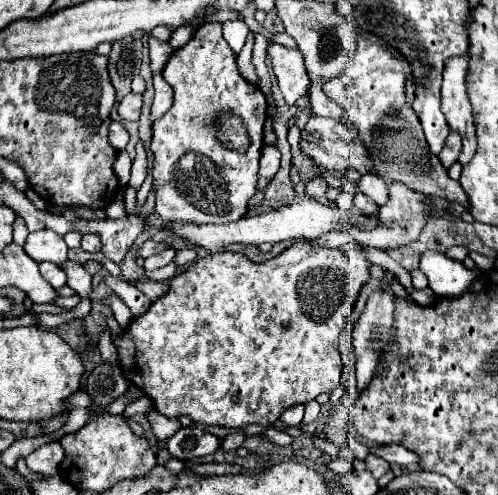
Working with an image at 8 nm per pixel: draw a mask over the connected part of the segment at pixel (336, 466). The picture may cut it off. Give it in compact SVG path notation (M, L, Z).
M345 459L330 460L328 462L328 468L336 474L346 474L353 470L352 462Z

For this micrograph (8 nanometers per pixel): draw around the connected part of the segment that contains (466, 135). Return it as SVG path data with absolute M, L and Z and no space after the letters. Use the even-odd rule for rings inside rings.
M468 54L448 58L444 66L444 84L442 84L442 112L452 130L462 134L462 152L458 162L468 164L476 152L476 130L472 116L472 102L466 88L468 72Z

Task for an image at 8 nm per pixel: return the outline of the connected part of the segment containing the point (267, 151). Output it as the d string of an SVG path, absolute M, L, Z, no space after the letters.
M266 146L262 150L258 171L258 190L264 192L266 184L270 182L280 168L280 152L276 146Z

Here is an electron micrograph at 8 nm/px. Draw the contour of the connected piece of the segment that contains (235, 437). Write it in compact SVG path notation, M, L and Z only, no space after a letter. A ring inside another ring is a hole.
M228 434L226 440L222 442L222 448L224 450L238 450L244 444L244 440L246 440L244 434Z

